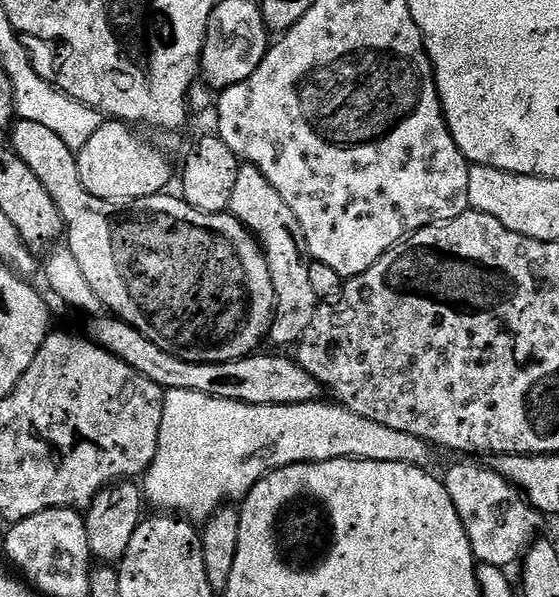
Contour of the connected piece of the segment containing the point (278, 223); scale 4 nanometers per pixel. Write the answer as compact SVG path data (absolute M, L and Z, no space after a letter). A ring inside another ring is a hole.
M241 166L238 181L234 181L234 193L230 197L228 211L247 231L256 237L257 243L264 249L264 257L268 262L274 293L276 294L275 310L272 312L270 339L278 346L295 345L300 342L302 333L310 321L318 300L314 289L310 289L310 277L305 252L302 250L302 236L298 219L282 201L278 189L262 177L257 167ZM301 251L301 252L300 252Z

